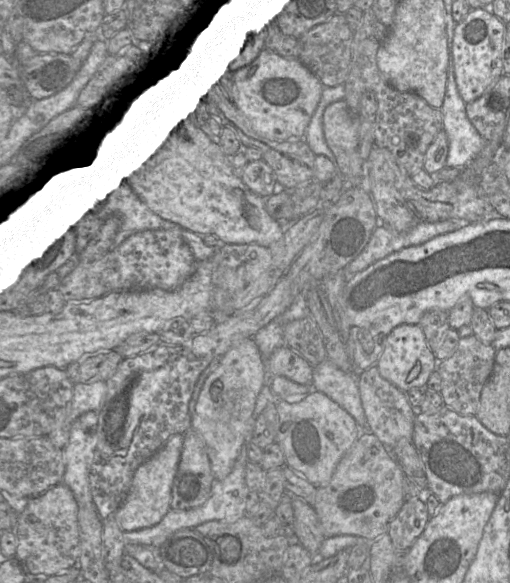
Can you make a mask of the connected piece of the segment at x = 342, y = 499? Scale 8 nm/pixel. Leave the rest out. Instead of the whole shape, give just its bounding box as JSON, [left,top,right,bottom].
[312,431,404,542]

